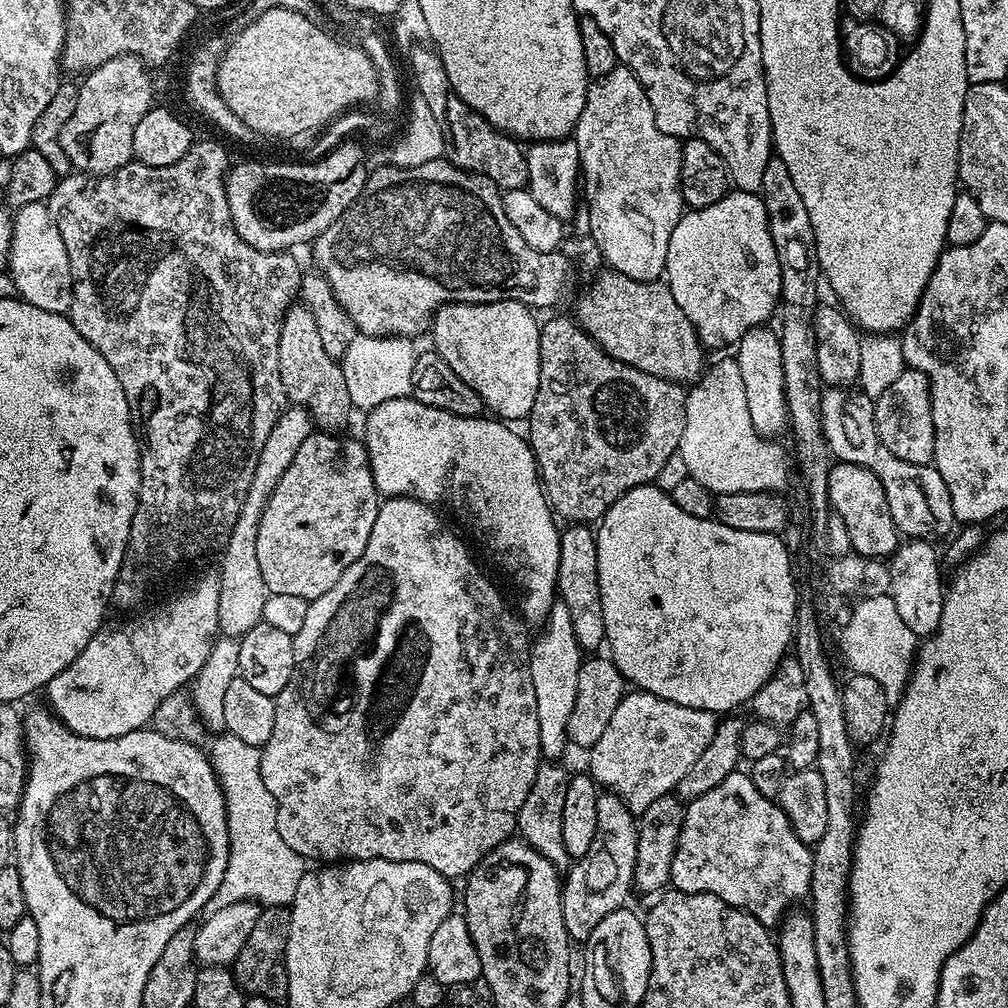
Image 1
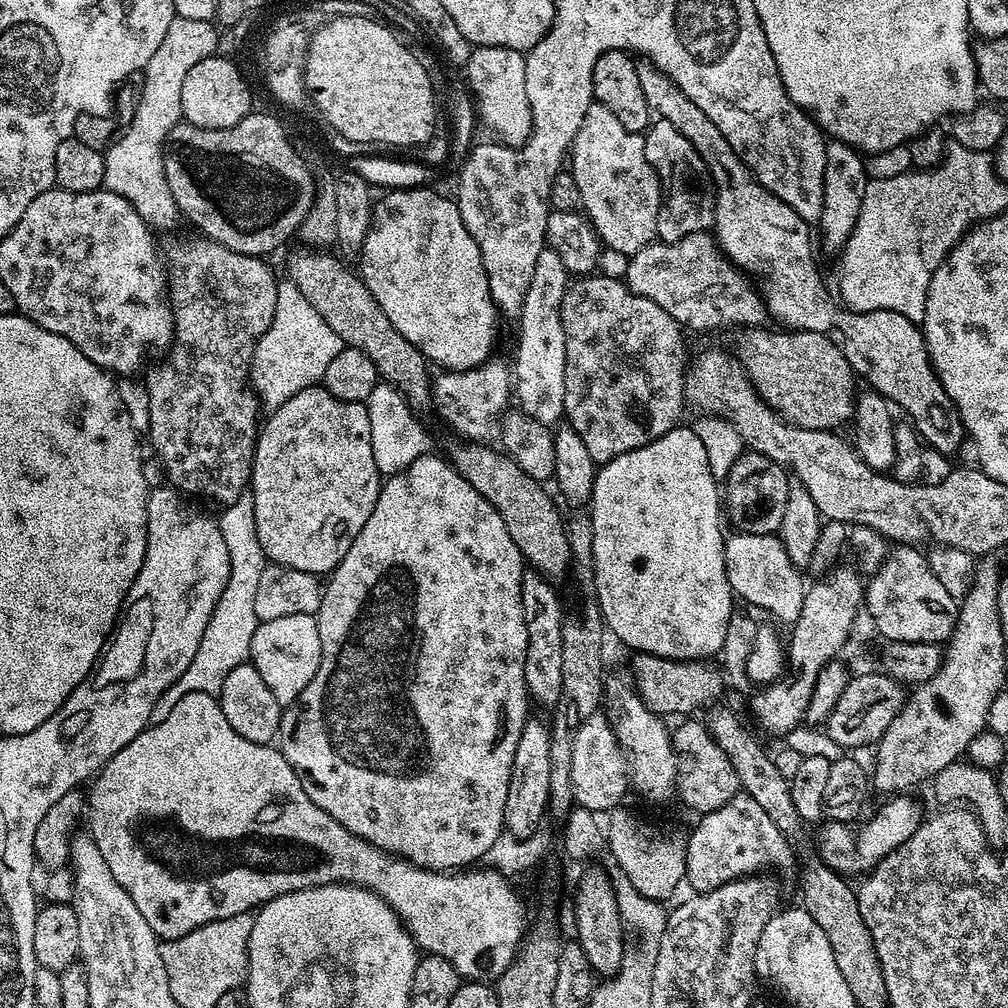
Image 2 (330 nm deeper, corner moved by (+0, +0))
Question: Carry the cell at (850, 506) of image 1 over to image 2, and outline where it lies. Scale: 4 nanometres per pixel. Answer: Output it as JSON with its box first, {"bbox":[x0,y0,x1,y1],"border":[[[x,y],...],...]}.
{"bbox":[866,544,960,645],"border":[[[902,544],[893,547],[888,556],[881,562],[876,572],[871,573],[866,584],[866,611],[876,623],[877,633],[885,636],[885,641],[895,642],[926,642],[927,644],[943,645],[952,636],[956,628],[956,619],[960,613],[958,600],[950,596],[942,586],[934,571],[928,565],[927,555],[919,547]]]}

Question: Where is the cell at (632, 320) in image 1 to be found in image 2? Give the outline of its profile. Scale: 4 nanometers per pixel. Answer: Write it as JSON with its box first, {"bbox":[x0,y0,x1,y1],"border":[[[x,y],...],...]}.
{"bbox":[736,327,858,430],"border":[[[754,327],[743,329],[739,333],[740,336],[736,340],[736,348],[740,351],[738,355],[738,363],[744,369],[744,373],[748,376],[749,382],[752,384],[752,389],[756,391],[756,395],[764,399],[772,409],[780,415],[780,419],[788,421],[789,424],[798,426],[799,428],[809,428],[810,430],[825,430],[839,429],[839,424],[847,425],[852,419],[852,411],[856,409],[856,397],[858,395],[858,387],[856,388],[856,376],[852,373],[852,364],[844,357],[844,352],[831,340],[831,335],[823,332],[794,332],[791,330],[776,330],[780,332],[770,332],[767,328]]]}

